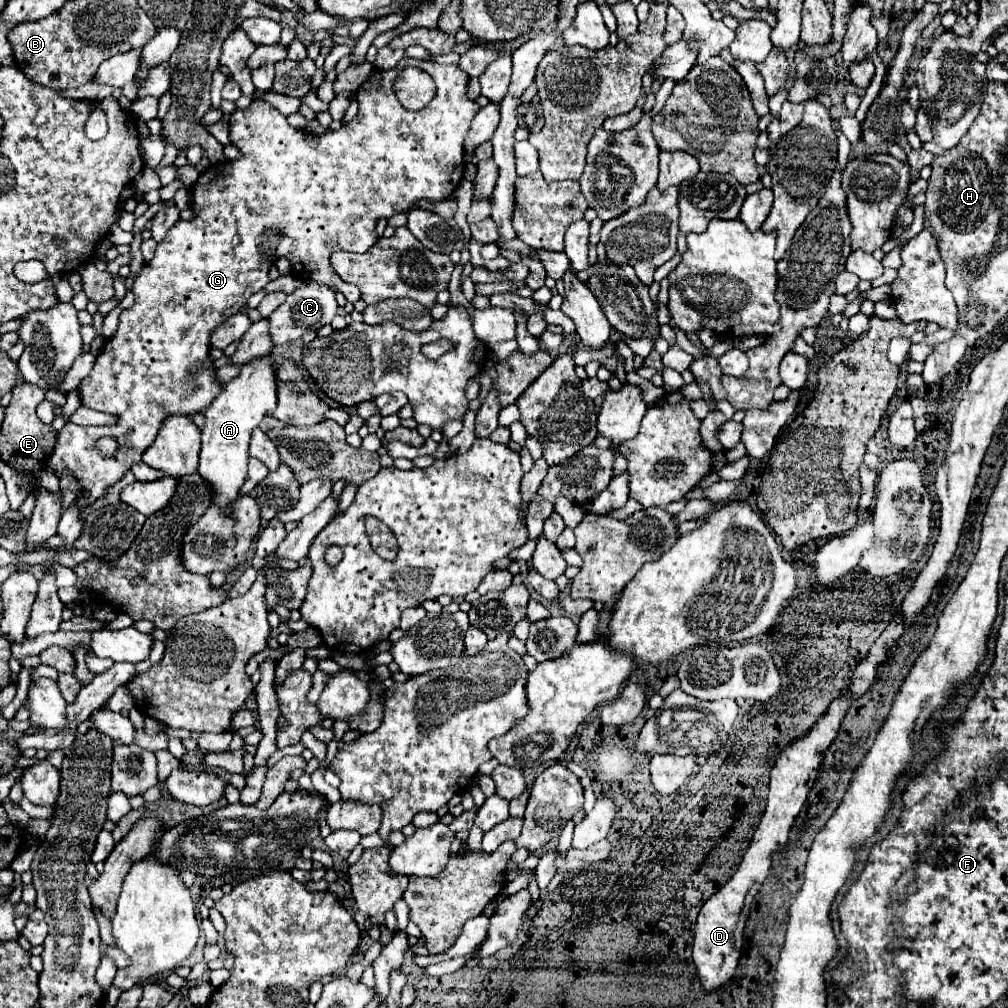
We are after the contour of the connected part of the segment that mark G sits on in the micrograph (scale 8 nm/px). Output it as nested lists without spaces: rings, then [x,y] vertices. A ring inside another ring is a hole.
[[[402,57],[400,63],[388,71],[376,71],[358,91],[356,91],[356,99],[358,99],[358,115],[348,121],[342,129],[338,131],[326,131],[324,135],[316,137],[316,135],[310,135],[306,131],[300,131],[300,129],[292,129],[286,121],[286,117],[274,109],[272,105],[268,105],[266,101],[262,99],[254,99],[250,107],[246,109],[236,109],[230,117],[230,137],[232,137],[232,143],[236,147],[240,147],[240,151],[244,153],[242,159],[238,161],[232,161],[232,163],[224,163],[224,165],[214,165],[214,167],[208,167],[200,177],[198,181],[194,183],[192,187],[192,209],[196,213],[196,219],[194,221],[180,221],[176,223],[168,235],[164,237],[164,241],[158,243],[156,247],[156,255],[150,263],[146,263],[142,267],[142,271],[138,273],[134,285],[132,285],[132,293],[134,293],[134,305],[130,309],[124,309],[120,313],[120,325],[118,325],[118,331],[114,337],[110,337],[106,343],[104,343],[104,349],[100,351],[100,355],[96,357],[96,363],[94,363],[94,369],[90,371],[90,375],[86,379],[82,379],[80,387],[78,387],[78,393],[80,393],[80,401],[84,407],[90,407],[90,409],[96,409],[96,411],[106,411],[106,413],[114,413],[120,417],[120,421],[114,425],[114,427],[78,427],[78,425],[72,425],[72,423],[66,423],[62,427],[62,431],[58,433],[58,443],[56,443],[56,451],[50,455],[48,459],[48,465],[50,469],[56,473],[56,477],[60,479],[62,475],[72,475],[78,483],[78,491],[76,491],[76,499],[74,499],[74,505],[84,511],[90,503],[98,501],[100,497],[106,495],[106,491],[118,483],[124,473],[142,459],[142,453],[154,443],[162,423],[170,417],[170,415],[196,415],[196,413],[204,413],[212,399],[216,399],[216,395],[222,391],[222,383],[218,381],[216,377],[216,367],[214,367],[214,361],[210,357],[210,335],[214,333],[214,329],[224,323],[228,317],[236,315],[238,311],[242,311],[246,307],[246,301],[252,293],[260,291],[266,287],[266,283],[270,281],[268,277],[268,271],[270,267],[274,265],[274,261],[278,257],[286,257],[291,262],[291,269],[295,272],[296,276],[305,278],[305,280],[314,279],[314,281],[320,281],[320,283],[328,283],[328,287],[334,287],[334,291],[342,291],[346,295],[346,299],[350,303],[356,303],[360,299],[360,289],[356,285],[350,285],[346,281],[342,281],[336,271],[332,269],[330,265],[330,257],[332,253],[336,251],[354,251],[354,253],[366,253],[376,241],[378,241],[378,235],[376,235],[376,221],[382,219],[382,217],[392,217],[394,213],[400,213],[400,211],[408,211],[410,205],[418,199],[430,199],[430,201],[442,201],[444,197],[452,195],[454,189],[458,187],[458,183],[462,181],[462,173],[464,173],[464,159],[462,159],[462,143],[470,131],[470,123],[472,119],[476,117],[476,113],[480,111],[480,105],[476,101],[470,101],[466,97],[466,85],[468,85],[468,75],[458,67],[458,65],[440,65],[440,63],[432,63],[432,61],[416,61],[416,59],[410,59],[410,57]],[[406,65],[414,65],[422,71],[426,71],[436,87],[438,87],[438,93],[436,97],[420,111],[410,111],[406,107],[402,107],[402,103],[396,99],[396,91],[394,91],[394,81],[396,77],[402,73],[402,69]],[[104,435],[110,435],[110,437],[116,437],[118,439],[118,445],[120,445],[120,453],[116,453],[116,457],[112,459],[102,459],[96,451],[94,451],[94,443],[98,437],[104,437]]]

